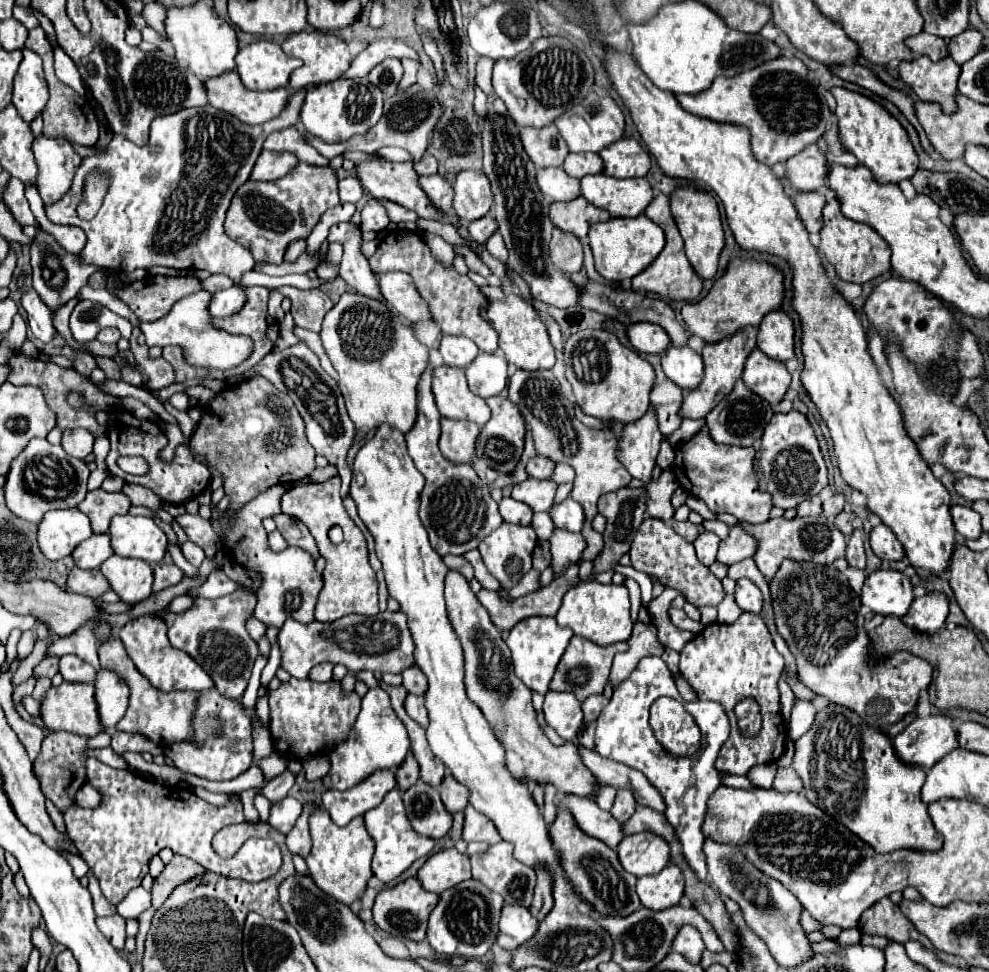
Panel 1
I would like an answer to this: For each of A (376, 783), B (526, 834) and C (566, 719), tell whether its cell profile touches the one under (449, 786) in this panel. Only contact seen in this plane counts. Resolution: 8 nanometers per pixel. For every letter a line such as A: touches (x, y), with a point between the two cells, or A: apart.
A: apart
B: touches (460, 783)
C: apart

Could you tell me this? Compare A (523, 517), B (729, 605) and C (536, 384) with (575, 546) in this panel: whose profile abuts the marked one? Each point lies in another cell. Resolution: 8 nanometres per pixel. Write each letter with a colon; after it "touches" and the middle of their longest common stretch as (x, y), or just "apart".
A: apart
B: apart
C: touches (585, 546)

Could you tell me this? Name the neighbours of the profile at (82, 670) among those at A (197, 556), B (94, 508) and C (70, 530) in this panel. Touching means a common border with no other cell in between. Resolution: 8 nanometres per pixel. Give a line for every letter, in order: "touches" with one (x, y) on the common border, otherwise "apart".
A: apart
B: apart
C: apart

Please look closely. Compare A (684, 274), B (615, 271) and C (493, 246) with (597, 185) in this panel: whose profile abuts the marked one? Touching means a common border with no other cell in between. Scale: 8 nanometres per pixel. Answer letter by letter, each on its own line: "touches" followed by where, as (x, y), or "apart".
A: touches (648, 203)
B: touches (627, 216)
C: apart

